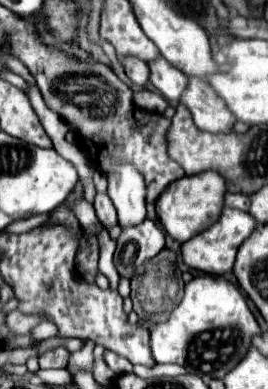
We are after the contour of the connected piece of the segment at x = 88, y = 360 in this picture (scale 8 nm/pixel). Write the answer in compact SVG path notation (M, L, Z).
M82 341L82 349L70 353L70 363L68 363L70 373L76 373L78 369L92 371L92 349L94 349L94 343Z

